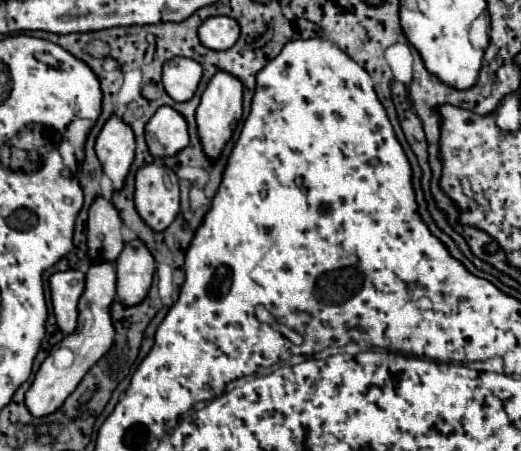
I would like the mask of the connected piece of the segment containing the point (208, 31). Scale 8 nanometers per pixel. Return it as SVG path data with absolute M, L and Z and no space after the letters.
M211 16L199 26L199 40L213 50L231 48L239 38L239 24L229 16Z

